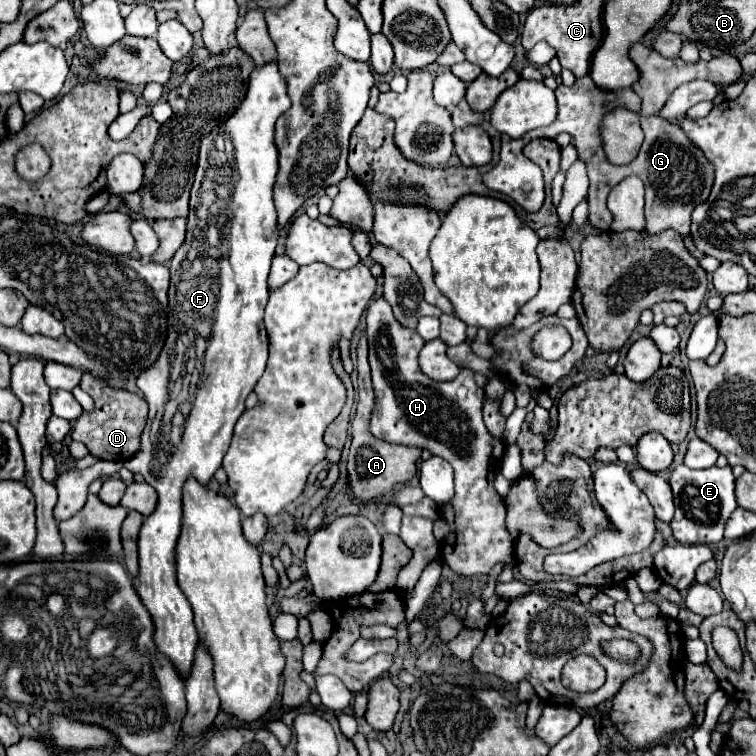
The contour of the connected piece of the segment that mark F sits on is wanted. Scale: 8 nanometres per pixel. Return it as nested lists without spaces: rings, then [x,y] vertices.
[[[277,62],[265,64],[261,68],[255,68],[251,72],[249,78],[249,90],[245,100],[241,102],[239,110],[221,126],[217,126],[209,136],[203,138],[201,148],[199,148],[199,162],[197,162],[197,172],[195,172],[195,184],[191,188],[191,202],[189,202],[189,216],[187,216],[187,234],[185,234],[185,242],[181,244],[181,248],[175,252],[173,260],[171,260],[171,286],[169,286],[169,314],[167,314],[167,338],[165,338],[165,348],[161,350],[161,356],[157,360],[157,364],[145,368],[139,372],[137,376],[137,386],[143,392],[147,404],[149,404],[149,420],[147,426],[143,430],[141,436],[141,452],[137,452],[131,460],[127,460],[123,466],[127,470],[131,470],[133,474],[141,474],[145,478],[147,484],[151,484],[157,494],[159,494],[159,502],[157,508],[151,516],[147,516],[143,520],[141,532],[139,532],[139,586],[137,586],[137,594],[141,596],[141,602],[145,604],[147,612],[153,618],[155,624],[155,632],[153,632],[153,642],[155,648],[165,654],[171,664],[175,666],[175,670],[179,672],[179,676],[183,678],[183,682],[187,680],[193,660],[195,660],[195,648],[199,642],[199,634],[197,628],[193,624],[193,610],[191,604],[185,600],[185,594],[181,592],[181,588],[177,586],[177,578],[175,578],[175,544],[181,532],[181,488],[183,482],[189,476],[195,476],[201,484],[207,484],[211,480],[211,476],[217,472],[217,468],[221,466],[221,460],[229,448],[231,436],[233,436],[233,428],[241,416],[241,412],[245,410],[245,398],[251,394],[251,390],[255,388],[257,380],[261,378],[261,372],[265,370],[267,364],[267,332],[263,326],[263,308],[269,300],[269,288],[267,288],[267,276],[269,276],[269,268],[271,268],[271,260],[275,256],[275,246],[279,240],[279,228],[277,228],[277,212],[273,206],[273,184],[275,184],[275,174],[277,174],[277,148],[273,142],[273,130],[275,130],[275,120],[281,116],[281,112],[285,112],[289,108],[289,96],[287,96],[287,84],[283,80],[283,76],[277,70]]]

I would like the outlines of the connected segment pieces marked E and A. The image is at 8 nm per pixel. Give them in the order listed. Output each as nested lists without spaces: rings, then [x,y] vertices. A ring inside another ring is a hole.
[[[685,464],[671,472],[669,480],[675,498],[675,516],[671,520],[673,536],[681,544],[713,544],[723,540],[725,524],[731,512],[737,508],[735,502],[735,478],[731,466],[711,466],[707,470],[691,470]]]
[[[365,332],[361,334],[359,346],[357,346],[357,374],[359,374],[359,404],[357,404],[355,418],[351,422],[353,440],[351,440],[351,448],[349,448],[349,456],[347,456],[347,470],[349,470],[353,494],[363,500],[371,500],[387,490],[393,490],[397,484],[409,482],[417,474],[417,460],[421,456],[421,448],[395,446],[395,444],[389,444],[389,442],[375,438],[369,432],[369,420],[371,420],[371,412],[373,412],[373,404],[375,404],[375,394],[373,394],[369,362],[367,362],[367,336],[365,336]]]

